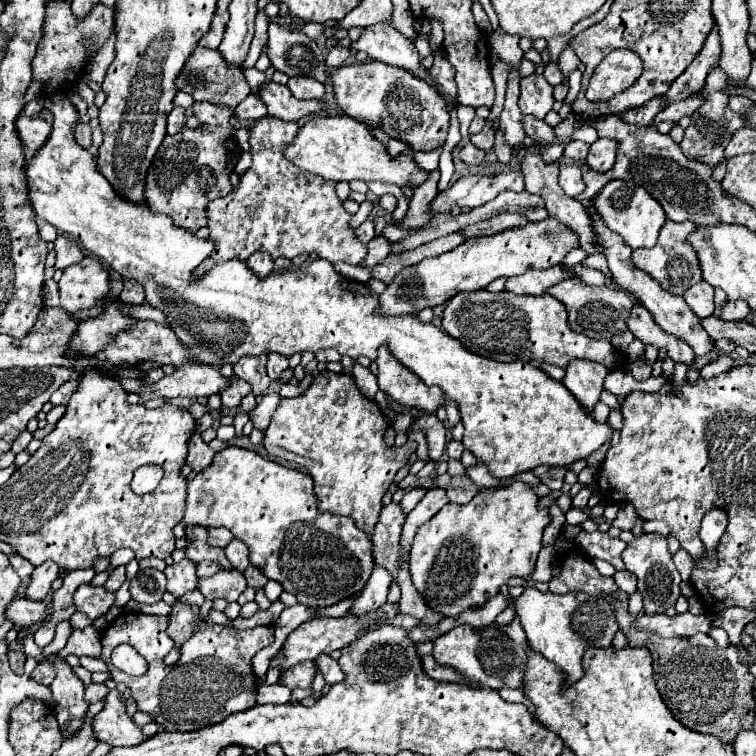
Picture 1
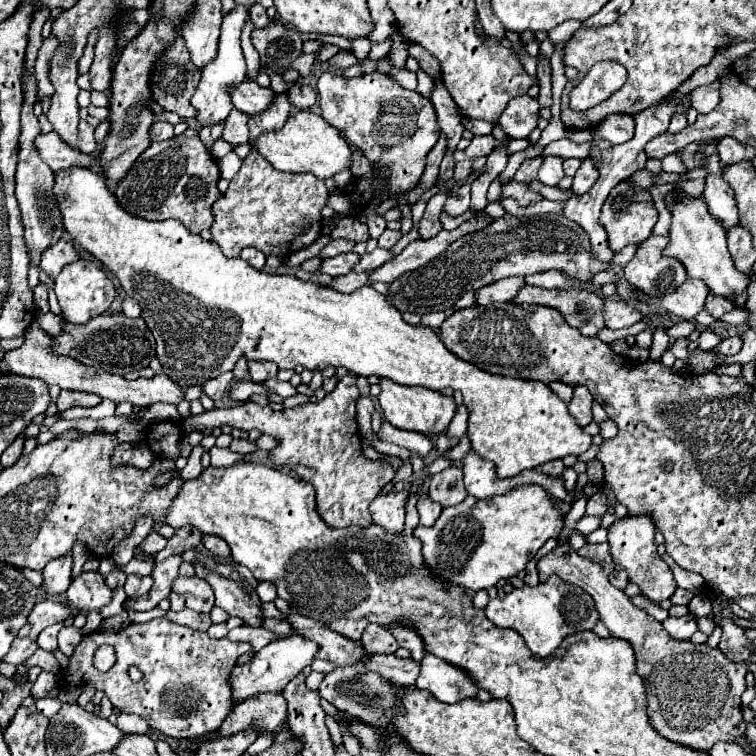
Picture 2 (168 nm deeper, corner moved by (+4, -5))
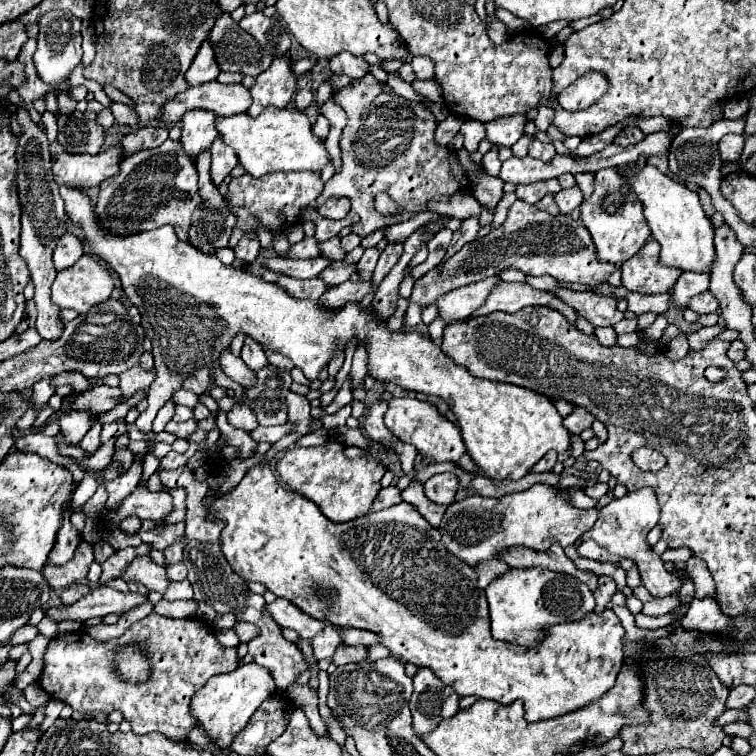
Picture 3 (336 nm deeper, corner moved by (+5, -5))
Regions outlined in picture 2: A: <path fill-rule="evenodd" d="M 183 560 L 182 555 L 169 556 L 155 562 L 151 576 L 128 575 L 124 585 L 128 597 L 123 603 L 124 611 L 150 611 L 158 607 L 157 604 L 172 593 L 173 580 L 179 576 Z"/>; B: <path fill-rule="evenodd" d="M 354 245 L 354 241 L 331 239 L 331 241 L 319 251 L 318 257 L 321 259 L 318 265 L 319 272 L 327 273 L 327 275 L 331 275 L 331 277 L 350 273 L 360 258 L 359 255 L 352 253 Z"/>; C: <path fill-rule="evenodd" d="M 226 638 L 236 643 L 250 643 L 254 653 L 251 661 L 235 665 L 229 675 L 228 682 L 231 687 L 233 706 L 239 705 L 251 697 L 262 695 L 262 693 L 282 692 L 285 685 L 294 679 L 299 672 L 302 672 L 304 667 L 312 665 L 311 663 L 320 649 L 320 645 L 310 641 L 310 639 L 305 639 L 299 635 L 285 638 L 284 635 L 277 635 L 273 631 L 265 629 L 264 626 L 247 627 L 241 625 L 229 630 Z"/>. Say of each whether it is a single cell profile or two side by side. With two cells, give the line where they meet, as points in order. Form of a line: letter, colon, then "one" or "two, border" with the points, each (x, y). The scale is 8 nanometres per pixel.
A: two, border (151, 576), (153, 582), (146, 593), (134, 599), (127, 598)
B: two, border (351, 252), (341, 253), (321, 260)
C: two, border (284, 638), (272, 640), (254, 653)

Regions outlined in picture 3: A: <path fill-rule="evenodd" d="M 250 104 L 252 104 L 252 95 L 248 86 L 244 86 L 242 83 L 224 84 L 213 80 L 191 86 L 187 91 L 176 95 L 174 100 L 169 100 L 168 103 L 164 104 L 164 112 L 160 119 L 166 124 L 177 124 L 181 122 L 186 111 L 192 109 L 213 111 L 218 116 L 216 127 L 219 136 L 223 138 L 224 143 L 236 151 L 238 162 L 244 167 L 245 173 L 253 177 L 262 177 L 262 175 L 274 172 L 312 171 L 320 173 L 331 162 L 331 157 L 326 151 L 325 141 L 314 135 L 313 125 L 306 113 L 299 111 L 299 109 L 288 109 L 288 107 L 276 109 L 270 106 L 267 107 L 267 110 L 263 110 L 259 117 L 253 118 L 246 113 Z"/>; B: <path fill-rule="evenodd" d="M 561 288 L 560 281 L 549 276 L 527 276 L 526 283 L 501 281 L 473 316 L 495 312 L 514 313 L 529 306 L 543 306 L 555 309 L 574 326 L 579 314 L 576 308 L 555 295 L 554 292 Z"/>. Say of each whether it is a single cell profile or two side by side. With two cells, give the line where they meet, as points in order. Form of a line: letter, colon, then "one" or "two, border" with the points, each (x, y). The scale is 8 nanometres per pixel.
A: two, border (245, 113), (239, 112), (237, 114), (218, 116)
B: two, border (526, 283), (536, 288), (550, 290), (553, 293)

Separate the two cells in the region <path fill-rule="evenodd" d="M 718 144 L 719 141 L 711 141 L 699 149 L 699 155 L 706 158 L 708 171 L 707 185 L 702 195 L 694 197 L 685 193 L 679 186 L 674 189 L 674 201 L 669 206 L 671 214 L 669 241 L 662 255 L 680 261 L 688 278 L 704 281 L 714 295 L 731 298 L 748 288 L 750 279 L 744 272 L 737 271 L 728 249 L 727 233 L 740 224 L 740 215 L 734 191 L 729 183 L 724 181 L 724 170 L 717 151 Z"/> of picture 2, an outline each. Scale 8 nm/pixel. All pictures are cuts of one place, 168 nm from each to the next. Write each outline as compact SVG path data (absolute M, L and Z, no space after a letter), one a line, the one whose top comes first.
M711 141L703 144L699 149L699 155L706 158L706 170L708 171L707 185L702 198L705 198L709 214L719 221L723 230L728 233L740 224L740 215L734 191L729 183L724 181L724 170L717 151L718 144L719 141Z
M676 186L673 191L674 201L669 206L671 214L671 227L667 246L663 250L664 257L675 258L685 267L688 278L704 281L714 295L731 298L741 294L748 288L750 279L744 272L737 271L732 255L728 249L727 232L709 214L705 198L702 195L689 195L681 187Z

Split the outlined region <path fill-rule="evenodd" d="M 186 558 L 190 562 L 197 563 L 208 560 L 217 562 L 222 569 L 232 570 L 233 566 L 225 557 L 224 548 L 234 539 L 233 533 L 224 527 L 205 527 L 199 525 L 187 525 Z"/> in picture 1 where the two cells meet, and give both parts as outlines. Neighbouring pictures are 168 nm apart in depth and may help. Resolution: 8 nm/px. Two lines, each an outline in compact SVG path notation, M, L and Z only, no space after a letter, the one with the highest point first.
M187 525L186 543L187 547L186 558L190 562L197 563L208 560L217 562L222 569L232 570L233 566L229 563L227 557L225 557L224 549L208 544L209 532L208 527L199 525Z
M208 527L208 532L208 544L210 546L224 549L234 539L233 533L230 533L230 530L226 530L224 527Z

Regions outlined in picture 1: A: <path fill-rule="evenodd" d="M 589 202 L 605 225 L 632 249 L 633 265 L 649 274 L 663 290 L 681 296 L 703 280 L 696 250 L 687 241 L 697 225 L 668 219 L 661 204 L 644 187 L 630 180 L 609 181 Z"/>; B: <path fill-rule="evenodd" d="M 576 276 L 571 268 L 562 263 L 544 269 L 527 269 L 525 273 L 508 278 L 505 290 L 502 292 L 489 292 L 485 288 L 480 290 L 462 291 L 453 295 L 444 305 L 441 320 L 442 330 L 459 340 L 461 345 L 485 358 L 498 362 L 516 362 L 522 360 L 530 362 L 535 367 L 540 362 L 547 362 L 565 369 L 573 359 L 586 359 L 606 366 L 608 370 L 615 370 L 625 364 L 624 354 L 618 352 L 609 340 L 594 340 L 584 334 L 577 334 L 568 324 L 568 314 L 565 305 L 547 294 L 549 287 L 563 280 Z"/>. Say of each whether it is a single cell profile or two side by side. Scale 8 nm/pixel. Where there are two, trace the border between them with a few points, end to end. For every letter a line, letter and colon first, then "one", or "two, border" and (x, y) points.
A: two, border (667, 218), (659, 230), (656, 242), (651, 247), (636, 247), (632, 249)
B: two, border (505, 290), (508, 289), (518, 294), (546, 294)

